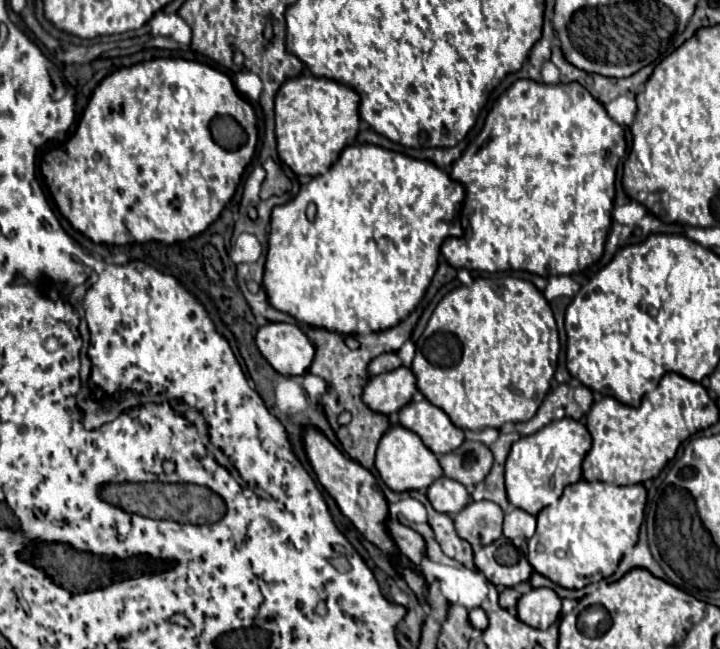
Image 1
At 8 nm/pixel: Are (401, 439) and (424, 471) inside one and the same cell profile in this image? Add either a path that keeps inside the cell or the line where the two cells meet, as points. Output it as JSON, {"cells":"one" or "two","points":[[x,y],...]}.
{"cells":"one","points":[[406,459]]}

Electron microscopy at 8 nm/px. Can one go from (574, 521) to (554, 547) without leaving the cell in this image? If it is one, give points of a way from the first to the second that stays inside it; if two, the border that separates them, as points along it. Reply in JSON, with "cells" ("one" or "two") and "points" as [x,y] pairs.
{"cells":"one","points":[[573,535],[564,537]]}

